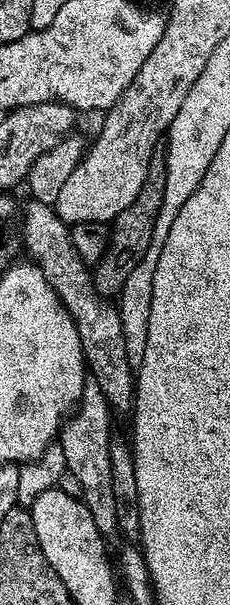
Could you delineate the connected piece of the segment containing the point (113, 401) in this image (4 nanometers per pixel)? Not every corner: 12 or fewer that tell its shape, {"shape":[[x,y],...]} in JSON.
{"shape":[[22,206],[22,246],[76,321],[109,407],[131,415],[136,375],[115,301],[96,291],[69,223]]}

